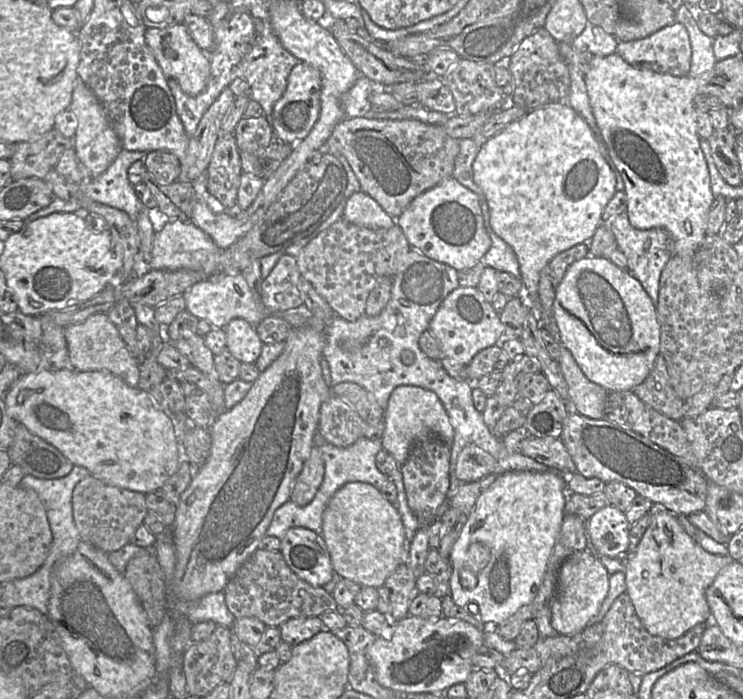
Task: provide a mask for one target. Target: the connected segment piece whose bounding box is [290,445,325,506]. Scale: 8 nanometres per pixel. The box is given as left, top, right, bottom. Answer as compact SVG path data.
M314 445L309 458L298 474L290 499L298 506L309 504L315 497L324 478L324 461L320 448Z

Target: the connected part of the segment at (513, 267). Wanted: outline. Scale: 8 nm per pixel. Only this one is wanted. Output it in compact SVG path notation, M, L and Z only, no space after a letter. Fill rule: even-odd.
M482 214L482 217L483 217L483 221L484 221L484 226L485 226L485 229L486 229L486 231L487 231L487 233L488 233L488 235L489 235L489 237L490 237L490 239L491 239L491 247L489 248L489 250L486 252L486 254L481 258L481 260L480 260L480 262L482 262L483 263L483 265L485 266L485 267L491 267L491 268L493 268L493 269L495 269L496 271L505 271L505 272L508 272L509 274L511 274L511 275L513 275L514 277L516 277L516 278L518 278L518 279L520 279L521 280L521 273L520 273L520 269L519 269L519 263L518 263L518 260L517 260L517 257L516 257L516 255L515 255L515 253L514 253L514 251L513 251L513 249L502 239L502 238L500 238L494 231L492 231L491 230L491 228L490 228L490 226L489 226L489 224L486 224L486 222L485 222L485 220L484 220L484 214Z

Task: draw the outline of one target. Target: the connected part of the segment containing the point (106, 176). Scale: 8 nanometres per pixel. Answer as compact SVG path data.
M122 148L116 157L116 159L110 164L110 166L99 176L86 179L80 185L80 197L73 198L71 200L63 200L59 197L55 197L53 201L47 206L36 213L30 215L25 223L37 219L39 217L47 216L55 212L74 212L82 213L88 212L87 206L91 203L100 203L107 206L117 208L126 212L131 218L137 219L138 214L145 208L139 197L137 196L134 186L128 179L129 167L138 160L143 160L146 153L138 151L128 151Z

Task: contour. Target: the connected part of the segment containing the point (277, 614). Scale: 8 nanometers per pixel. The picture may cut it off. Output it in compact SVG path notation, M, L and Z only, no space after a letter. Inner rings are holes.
M257 549L237 570L224 588L225 603L234 617L255 617L266 626L280 626L290 618L320 616L327 610L339 609L334 597L323 587L315 587L300 579L287 565L281 551Z

